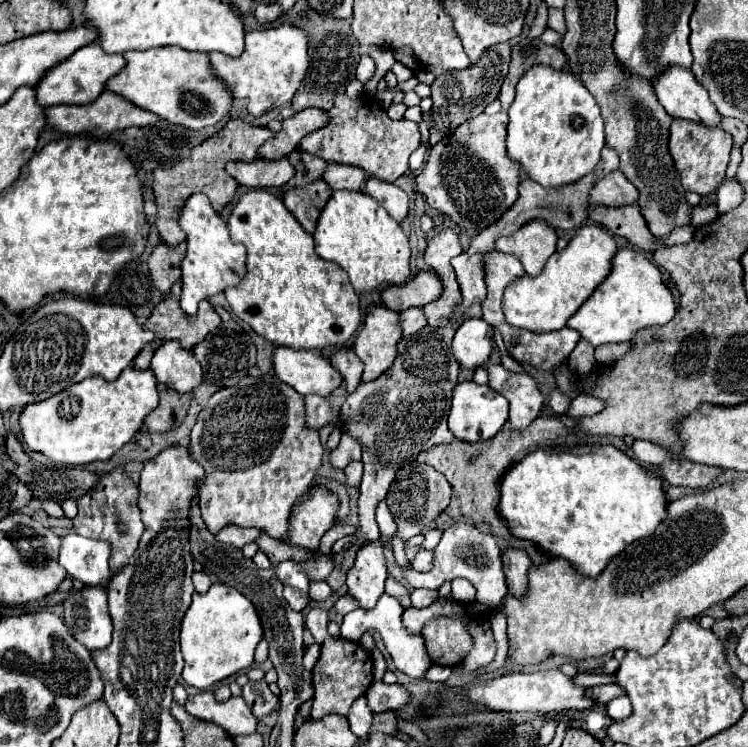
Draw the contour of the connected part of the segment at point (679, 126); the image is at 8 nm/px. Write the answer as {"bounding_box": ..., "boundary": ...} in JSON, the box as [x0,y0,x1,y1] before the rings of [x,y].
{"bounding_box":[670,118,732,196],"boundary":[[[680,118],[672,120],[670,154],[676,162],[676,170],[682,176],[682,186],[688,192],[706,196],[722,184],[726,166],[730,162],[730,148],[732,148],[732,136],[728,132],[724,132],[722,128],[708,128],[708,126],[702,126],[696,122],[686,122]]]}

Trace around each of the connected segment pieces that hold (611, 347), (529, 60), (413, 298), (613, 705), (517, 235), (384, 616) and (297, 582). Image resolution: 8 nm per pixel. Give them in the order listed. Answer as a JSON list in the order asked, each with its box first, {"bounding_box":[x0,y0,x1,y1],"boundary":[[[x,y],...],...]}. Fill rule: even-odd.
[{"bounding_box":[594,342,632,365],"boundary":[[[632,342],[604,344],[595,348],[594,356],[601,365],[610,365],[622,359],[631,347]]]},{"bounding_box":[500,38,566,110],"boundary":[[[524,38],[512,46],[512,62],[510,62],[510,72],[502,84],[500,90],[500,102],[502,110],[508,110],[510,104],[514,102],[514,92],[516,84],[522,78],[530,66],[552,66],[554,70],[562,70],[566,62],[566,56],[560,48],[544,44],[540,38]]]},{"bounding_box":[382,272,442,312],"boundary":[[[418,272],[404,286],[388,286],[382,292],[382,302],[386,308],[402,312],[412,306],[426,306],[442,294],[442,282],[436,272]]]},{"bounding_box":[606,696,632,720],"boundary":[[[620,696],[620,698],[614,698],[606,704],[606,710],[608,710],[608,716],[614,718],[614,720],[624,720],[632,714],[632,704],[630,704],[630,698],[628,696]]]},{"bounding_box":[496,220,556,274],"boundary":[[[532,220],[508,238],[496,240],[496,250],[516,256],[526,274],[540,274],[546,260],[556,252],[556,232],[542,220]]]},{"bounding_box":[358,594,432,680],"boundary":[[[382,594],[382,598],[378,600],[378,604],[372,608],[372,610],[362,610],[362,614],[358,614],[358,640],[360,636],[368,630],[368,628],[376,628],[386,644],[386,650],[388,654],[392,656],[394,660],[394,666],[412,676],[412,678],[418,678],[422,680],[426,676],[426,670],[432,666],[432,660],[428,658],[428,652],[426,652],[426,646],[424,646],[424,638],[422,634],[412,634],[406,630],[406,626],[402,624],[402,612],[404,608],[400,606],[400,602],[394,598],[394,596],[388,596],[388,594]]]},{"bounding_box":[276,560,308,592],"boundary":[[[292,560],[288,562],[282,562],[276,566],[276,572],[280,576],[280,582],[286,584],[286,586],[292,586],[292,588],[298,588],[300,592],[308,592],[308,576],[304,572],[304,568]]]}]

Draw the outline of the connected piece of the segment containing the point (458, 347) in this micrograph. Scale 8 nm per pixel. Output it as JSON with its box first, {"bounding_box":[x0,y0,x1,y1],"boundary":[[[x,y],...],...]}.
{"bounding_box":[452,318,492,370],"boundary":[[[472,318],[466,320],[454,336],[452,352],[458,358],[458,364],[466,370],[476,370],[486,364],[492,352],[492,328],[484,320]]]}

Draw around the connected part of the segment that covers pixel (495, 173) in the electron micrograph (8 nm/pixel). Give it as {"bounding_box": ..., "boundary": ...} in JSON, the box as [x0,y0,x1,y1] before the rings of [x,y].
{"bounding_box":[416,112,520,232],"boundary":[[[506,112],[470,118],[430,148],[426,164],[416,176],[416,190],[428,206],[448,216],[462,230],[480,232],[492,226],[518,198],[520,166],[506,154],[506,126]]]}

